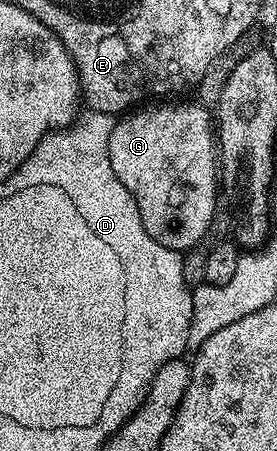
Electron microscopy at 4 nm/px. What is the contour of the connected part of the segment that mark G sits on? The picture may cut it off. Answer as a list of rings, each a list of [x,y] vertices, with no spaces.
[[[170,100],[167,106],[146,104],[131,109],[115,121],[112,136],[108,136],[112,172],[116,172],[116,180],[120,180],[136,200],[148,236],[179,252],[190,250],[201,241],[220,206],[220,163],[216,157],[216,126],[211,111],[197,101],[182,101],[186,100]]]

